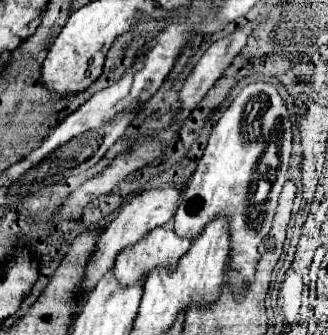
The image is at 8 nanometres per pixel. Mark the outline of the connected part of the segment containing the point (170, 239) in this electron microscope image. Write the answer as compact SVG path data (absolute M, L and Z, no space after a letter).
M156 227L140 243L120 253L114 267L116 281L124 287L136 285L140 279L146 279L148 273L156 267L174 269L176 261L190 249L188 239L184 241L174 231Z

